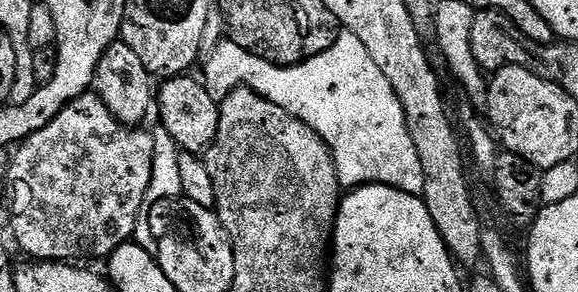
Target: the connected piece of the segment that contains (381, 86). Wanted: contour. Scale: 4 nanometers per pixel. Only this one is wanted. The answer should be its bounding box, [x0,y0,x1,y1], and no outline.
[203,30,424,196]

